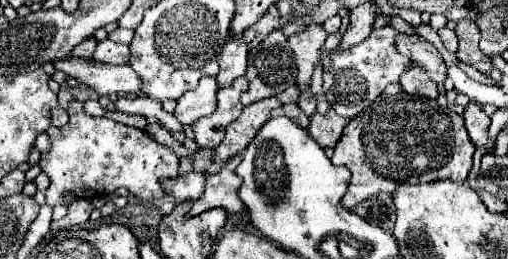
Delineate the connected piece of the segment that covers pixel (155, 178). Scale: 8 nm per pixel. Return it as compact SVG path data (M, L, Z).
M79 100L71 102L69 124L63 126L61 132L63 132L61 138L51 140L51 150L47 154L41 154L41 168L51 178L51 186L45 192L47 204L51 204L51 206L61 204L63 192L71 192L77 198L91 198L91 196L99 196L99 194L111 194L111 192L119 190L121 186L127 188L131 194L135 194L141 200L163 198L165 190L163 190L161 182L167 178L179 176L179 158L165 146L157 144L145 130L119 124L111 118L93 118L93 116L85 114L83 104Z

